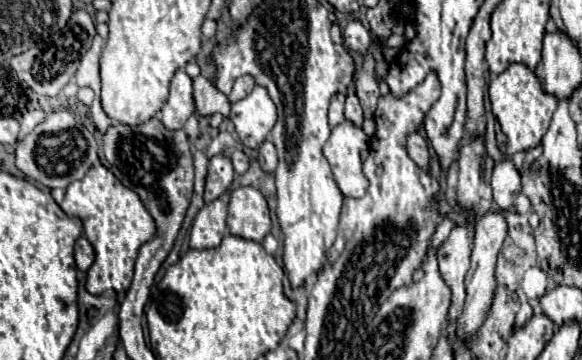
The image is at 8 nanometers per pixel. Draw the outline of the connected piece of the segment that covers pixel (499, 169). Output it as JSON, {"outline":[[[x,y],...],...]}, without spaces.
{"outline":[[[506,158],[494,166],[490,184],[492,184],[494,202],[500,206],[500,210],[508,210],[514,204],[514,200],[522,188],[520,186],[520,172],[516,172],[510,158]]]}

